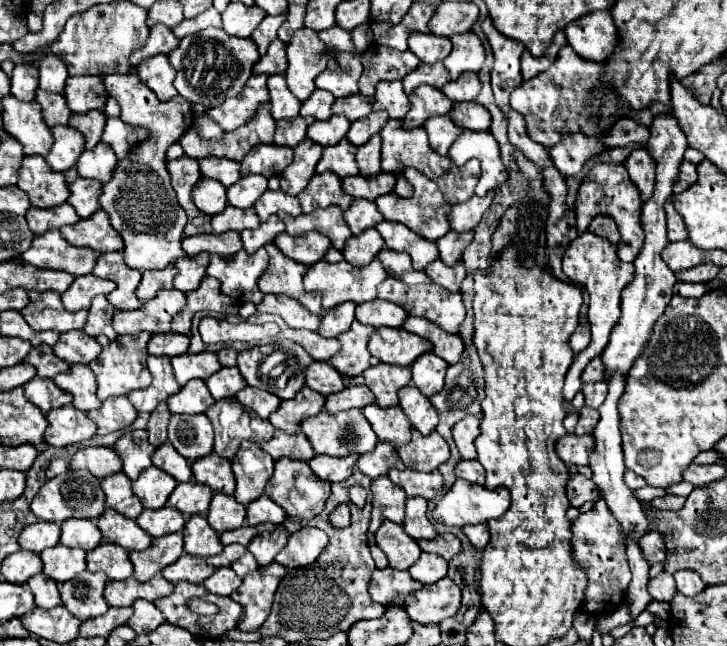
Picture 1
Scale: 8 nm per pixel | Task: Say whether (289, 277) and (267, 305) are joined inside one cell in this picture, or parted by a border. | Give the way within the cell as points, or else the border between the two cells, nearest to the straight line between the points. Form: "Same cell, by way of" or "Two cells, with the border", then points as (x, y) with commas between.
Two cells, with the border (264, 294), (291, 297), (291, 299), (298, 301), (309, 313), (322, 316)

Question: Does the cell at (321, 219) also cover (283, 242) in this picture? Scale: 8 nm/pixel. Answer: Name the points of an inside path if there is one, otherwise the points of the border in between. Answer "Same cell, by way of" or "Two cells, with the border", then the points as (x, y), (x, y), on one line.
Two cells, with the border (286, 232), (292, 236), (299, 236), (311, 231), (316, 231), (325, 235), (325, 237), (328, 237), (329, 241), (331, 241), (332, 246)

